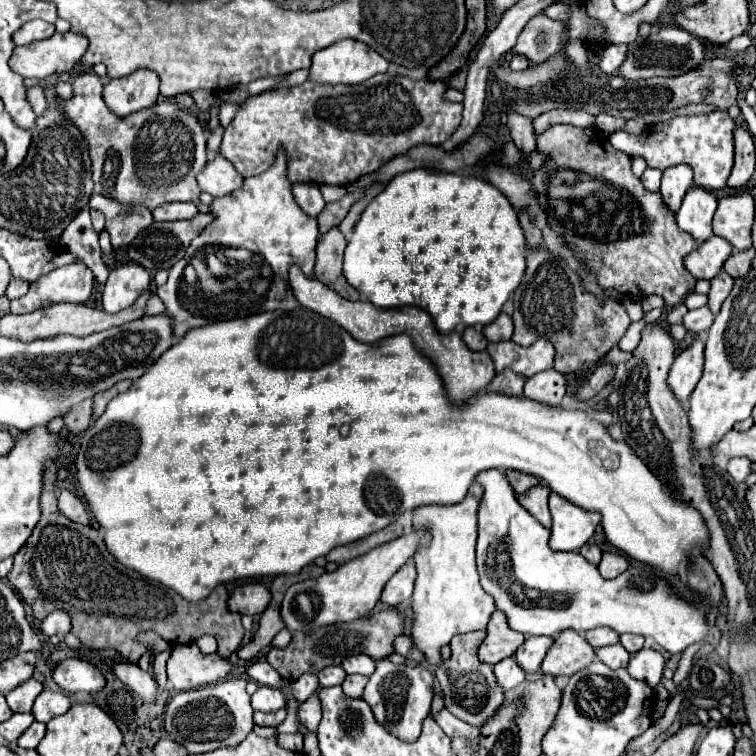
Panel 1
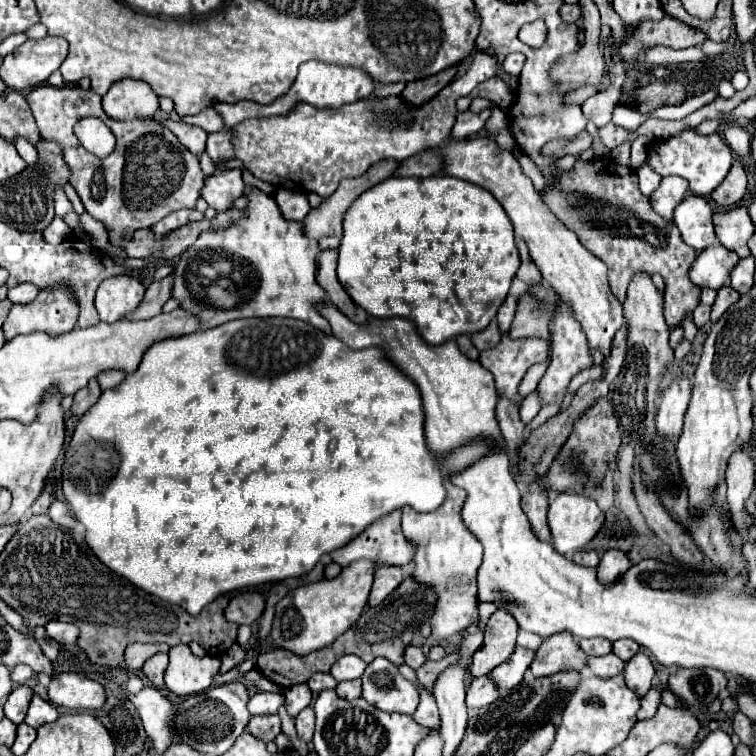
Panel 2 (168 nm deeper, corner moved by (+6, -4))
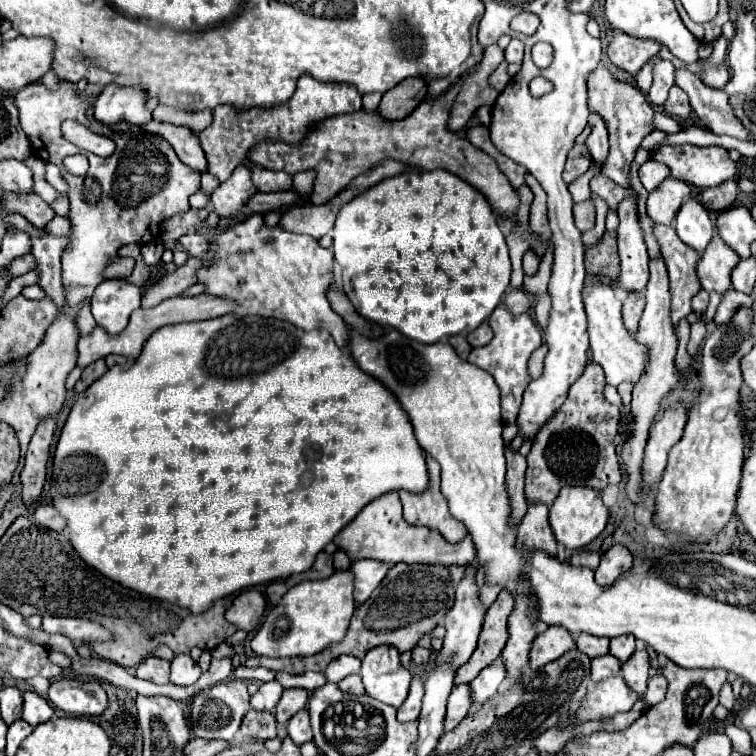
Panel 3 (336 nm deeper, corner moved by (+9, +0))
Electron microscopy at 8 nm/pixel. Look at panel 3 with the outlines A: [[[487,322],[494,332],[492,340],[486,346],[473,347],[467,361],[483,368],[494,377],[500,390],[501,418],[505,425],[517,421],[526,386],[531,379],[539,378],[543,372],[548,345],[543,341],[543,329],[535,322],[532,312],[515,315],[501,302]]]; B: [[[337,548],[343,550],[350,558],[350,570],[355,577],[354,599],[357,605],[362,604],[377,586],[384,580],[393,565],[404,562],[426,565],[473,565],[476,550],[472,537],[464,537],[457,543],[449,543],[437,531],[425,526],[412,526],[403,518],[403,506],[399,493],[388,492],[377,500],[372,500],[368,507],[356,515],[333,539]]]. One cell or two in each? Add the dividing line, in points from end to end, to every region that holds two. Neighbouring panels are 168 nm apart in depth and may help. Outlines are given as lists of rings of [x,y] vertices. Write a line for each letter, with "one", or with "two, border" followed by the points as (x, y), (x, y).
A: two, border (543, 341), (527, 359), (526, 370), (531, 378)
B: two, border (351, 562), (356, 559), (372, 558), (389, 562), (392, 565)

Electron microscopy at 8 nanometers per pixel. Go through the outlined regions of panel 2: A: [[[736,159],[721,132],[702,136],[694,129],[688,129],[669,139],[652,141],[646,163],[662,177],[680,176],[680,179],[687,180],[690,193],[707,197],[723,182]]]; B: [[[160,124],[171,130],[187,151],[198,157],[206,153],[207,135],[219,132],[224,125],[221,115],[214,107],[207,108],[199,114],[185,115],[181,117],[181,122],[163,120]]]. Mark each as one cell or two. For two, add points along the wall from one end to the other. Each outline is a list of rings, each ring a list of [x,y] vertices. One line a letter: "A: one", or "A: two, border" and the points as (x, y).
A: one
B: two, border (181, 121), (198, 125), (207, 134)

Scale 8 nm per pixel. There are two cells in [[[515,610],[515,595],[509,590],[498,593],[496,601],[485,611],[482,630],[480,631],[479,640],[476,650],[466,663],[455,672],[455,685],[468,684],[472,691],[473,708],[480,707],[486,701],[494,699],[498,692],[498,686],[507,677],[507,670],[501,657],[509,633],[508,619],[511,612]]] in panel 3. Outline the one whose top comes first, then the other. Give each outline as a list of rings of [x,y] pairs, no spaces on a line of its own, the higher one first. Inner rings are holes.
[[[502,589],[494,604],[485,611],[476,650],[454,674],[455,685],[464,683],[469,685],[484,667],[489,666],[495,658],[501,657],[509,637],[508,619],[514,610],[515,595],[509,590]]]
[[[502,657],[495,658],[489,666],[480,671],[479,676],[470,682],[473,708],[480,707],[486,701],[494,699],[498,686],[507,677],[507,670]]]

